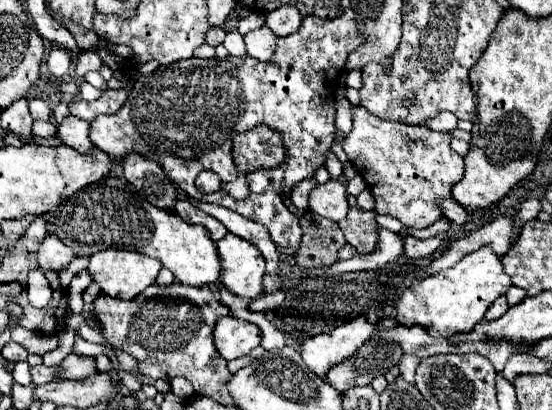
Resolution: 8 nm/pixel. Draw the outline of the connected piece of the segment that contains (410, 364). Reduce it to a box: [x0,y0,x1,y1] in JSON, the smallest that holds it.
[400,355,418,383]

